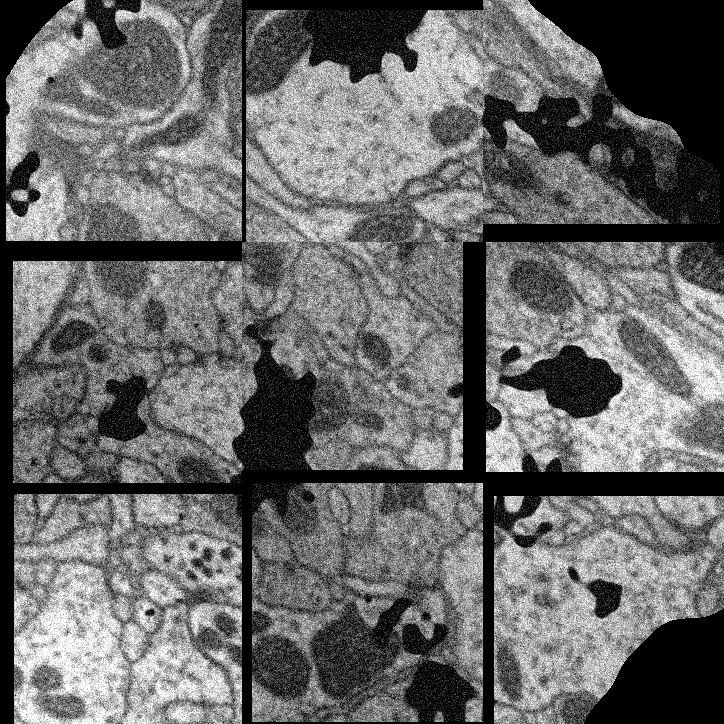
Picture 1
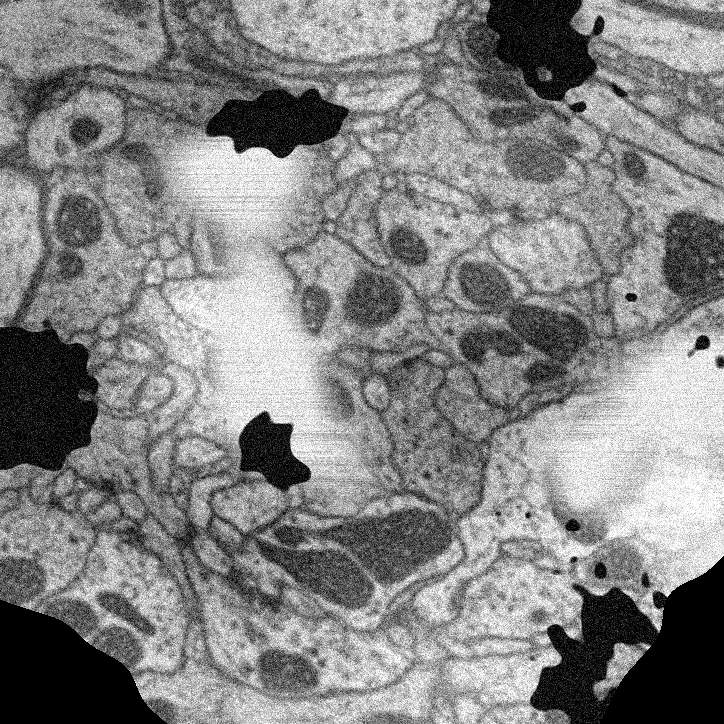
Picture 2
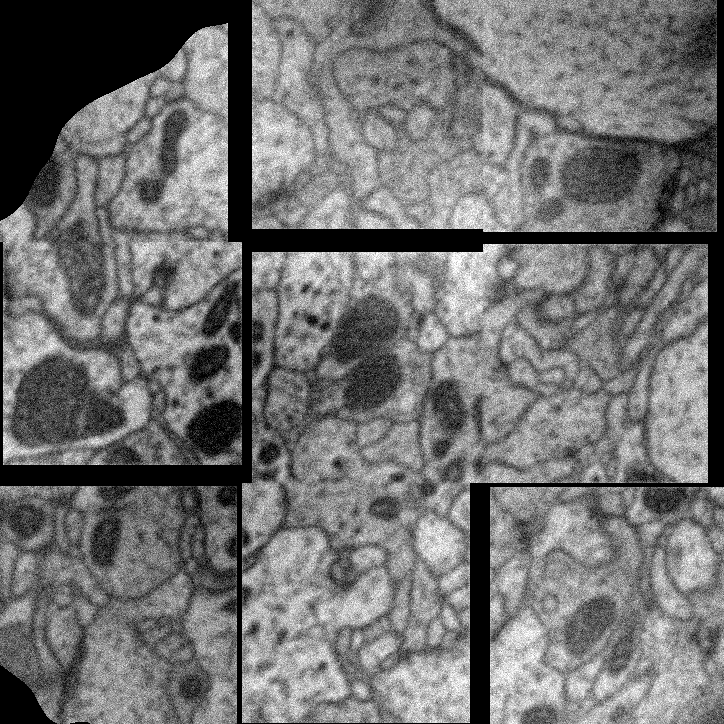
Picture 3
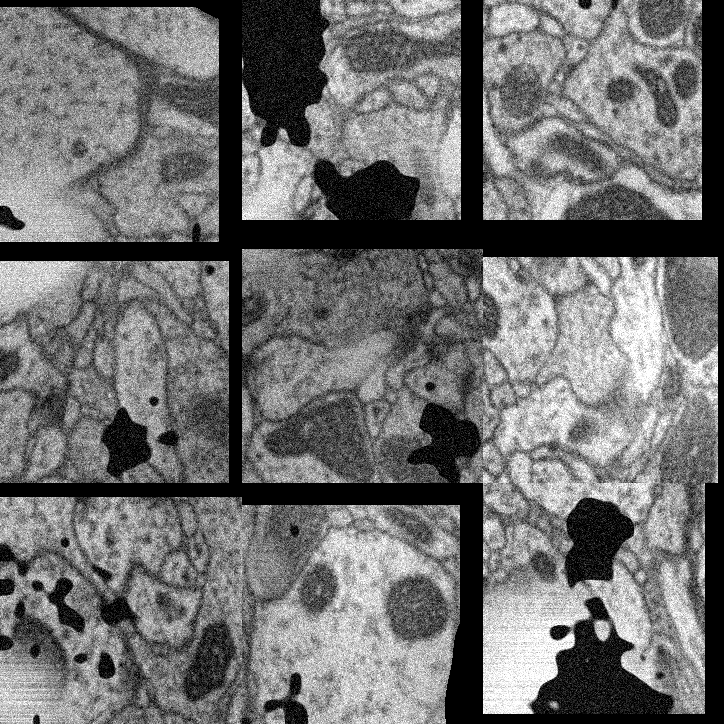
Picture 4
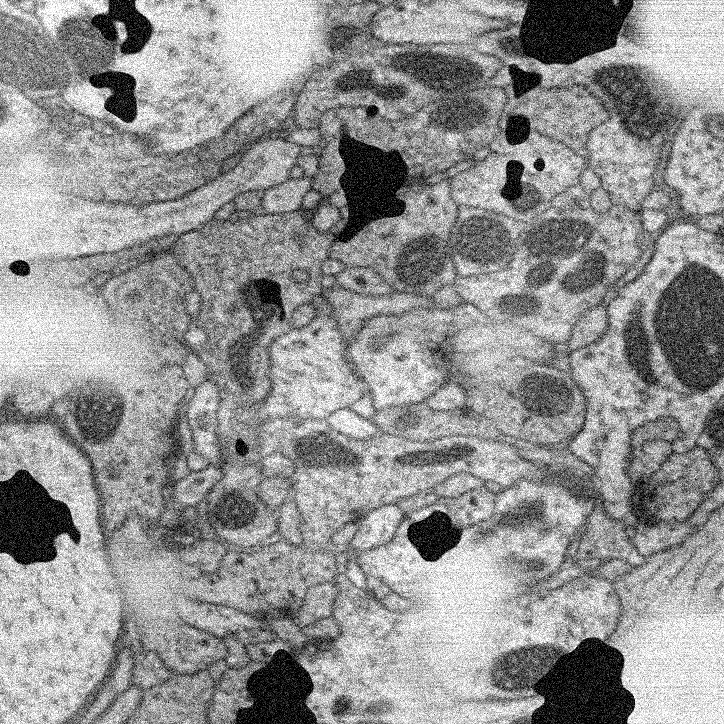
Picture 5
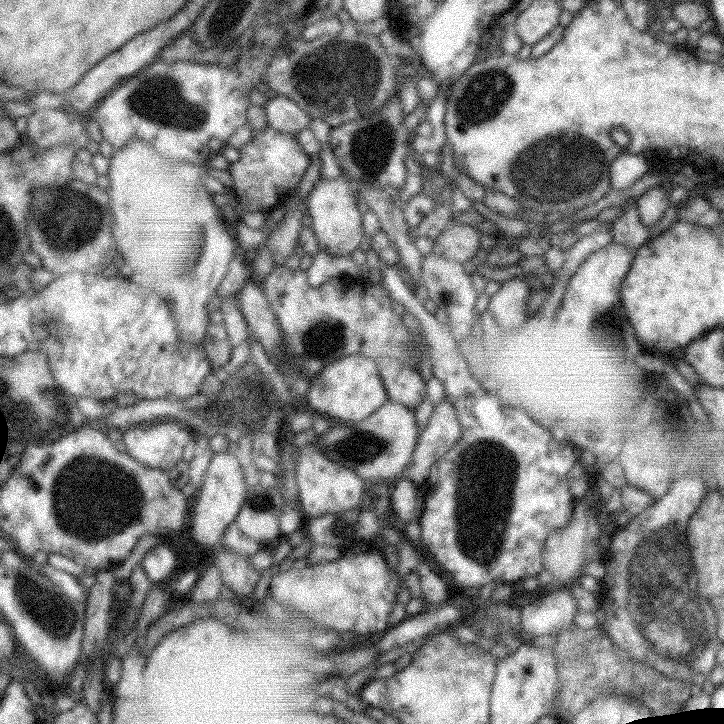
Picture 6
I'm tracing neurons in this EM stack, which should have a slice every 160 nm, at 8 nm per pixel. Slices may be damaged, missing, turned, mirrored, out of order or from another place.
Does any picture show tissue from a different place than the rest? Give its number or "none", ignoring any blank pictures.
6

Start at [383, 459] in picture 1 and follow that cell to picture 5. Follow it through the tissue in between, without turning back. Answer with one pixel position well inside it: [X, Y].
[526, 345]

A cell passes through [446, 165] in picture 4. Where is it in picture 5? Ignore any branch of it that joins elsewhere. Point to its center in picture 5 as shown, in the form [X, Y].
[346, 421]

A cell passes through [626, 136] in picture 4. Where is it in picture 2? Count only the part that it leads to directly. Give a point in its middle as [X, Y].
[342, 299]

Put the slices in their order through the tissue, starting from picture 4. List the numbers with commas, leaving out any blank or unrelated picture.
4, 5, 2, 1, 3

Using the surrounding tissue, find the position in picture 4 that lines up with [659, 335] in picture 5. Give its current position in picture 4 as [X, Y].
[599, 194]

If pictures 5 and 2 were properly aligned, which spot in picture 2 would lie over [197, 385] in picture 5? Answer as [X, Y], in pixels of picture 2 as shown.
[172, 256]

